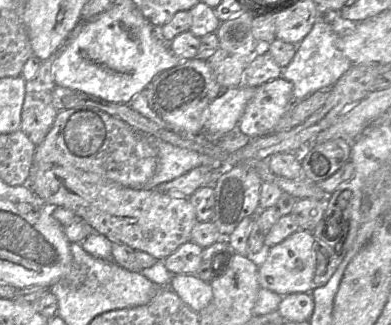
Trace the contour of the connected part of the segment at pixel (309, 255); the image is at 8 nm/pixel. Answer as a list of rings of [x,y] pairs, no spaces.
[[[298,230],[282,242],[265,250],[258,259],[258,281],[265,288],[279,295],[311,293],[316,271],[316,240],[311,231]]]

